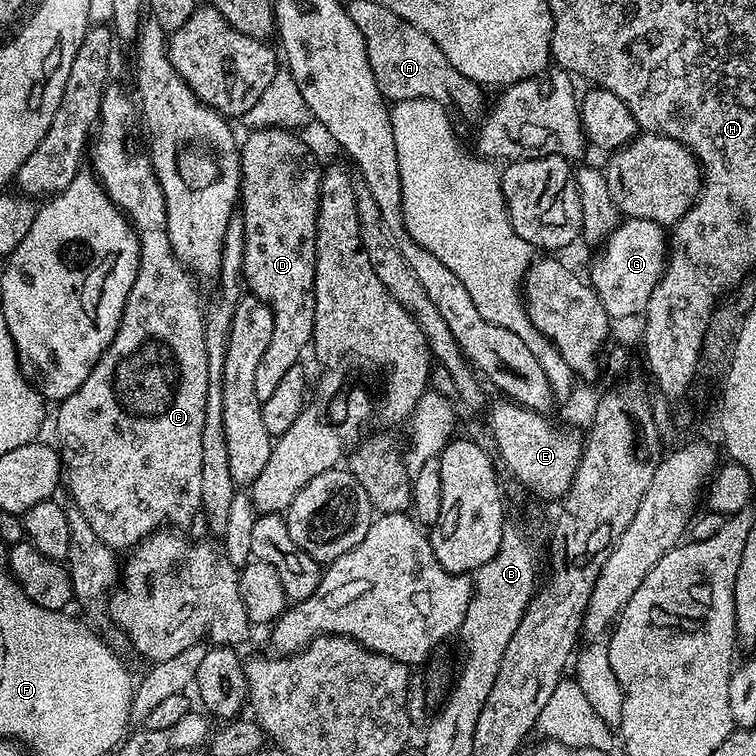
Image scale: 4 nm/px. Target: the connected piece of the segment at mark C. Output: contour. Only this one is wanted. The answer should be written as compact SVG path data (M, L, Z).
M116 82L109 83L107 94L104 96L103 110L100 112L100 122L98 125L98 135L94 140L94 151L90 160L96 163L94 167L95 175L98 177L109 196L120 205L120 211L128 217L136 234L140 238L140 273L136 276L136 281L130 294L128 302L124 307L124 318L120 323L120 329L116 332L115 339L107 351L100 356L99 362L94 366L94 370L82 382L74 394L70 394L65 400L59 401L56 412L56 432L60 435L59 447L62 449L62 460L66 465L66 488L72 495L71 503L90 522L90 527L94 529L94 534L106 542L114 550L131 550L139 545L141 540L148 539L153 532L163 529L164 524L169 520L169 525L187 526L196 512L201 511L200 499L202 498L202 426L206 422L206 386L208 385L208 363L206 362L206 338L204 337L204 313L202 300L200 304L200 292L196 289L197 281L193 273L181 264L180 259L172 249L172 243L168 237L168 214L166 212L166 202L164 194L160 189L160 179L156 176L156 170L151 159L140 152L131 152L128 149L128 135L132 132L132 123L138 120L138 108L132 105L132 100L116 85Z

